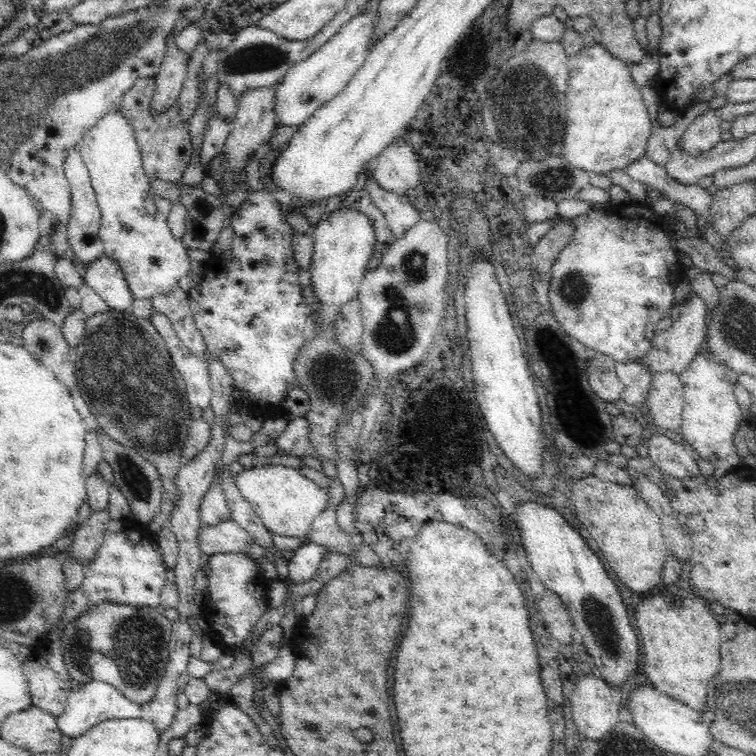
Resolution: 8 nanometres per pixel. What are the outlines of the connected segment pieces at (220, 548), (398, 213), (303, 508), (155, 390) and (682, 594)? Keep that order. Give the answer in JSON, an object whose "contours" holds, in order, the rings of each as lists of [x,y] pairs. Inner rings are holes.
{"contours":[[[[231,519],[212,526],[201,526],[198,532],[200,550],[209,557],[219,552],[242,552],[248,555],[254,537]]],[[[371,165],[363,167],[363,171],[368,175],[366,190],[368,190],[372,202],[384,214],[388,228],[393,232],[395,238],[400,238],[400,236],[404,236],[404,232],[408,232],[408,229],[420,220],[420,214],[404,194],[388,192],[380,188],[379,182],[373,177],[370,168]]],[[[266,465],[245,469],[233,478],[240,494],[273,534],[306,538],[312,522],[327,507],[326,492],[304,477],[300,470],[288,466]]],[[[109,308],[85,320],[85,333],[74,350],[73,363],[76,388],[102,431],[148,459],[160,473],[163,502],[160,513],[149,522],[155,535],[168,523],[179,498],[176,478],[188,435],[184,426],[192,421],[186,383],[173,365],[168,345],[150,319],[138,318],[131,310]]],[[[675,584],[636,606],[636,628],[640,636],[640,671],[660,692],[680,700],[697,711],[706,711],[708,682],[718,674],[721,660],[720,622],[709,602]],[[644,656],[644,658],[642,658]]]]}

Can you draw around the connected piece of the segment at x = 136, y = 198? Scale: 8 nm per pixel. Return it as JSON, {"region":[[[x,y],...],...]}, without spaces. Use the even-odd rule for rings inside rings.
{"region":[[[118,109],[112,110],[104,115],[94,128],[82,135],[76,147],[89,170],[92,188],[101,210],[99,237],[104,243],[104,252],[119,264],[133,300],[153,299],[156,294],[170,294],[178,279],[188,274],[190,257],[181,239],[172,235],[168,227],[171,202],[150,193],[151,178],[143,169],[142,153],[136,143],[132,125],[128,124],[128,119]]]}

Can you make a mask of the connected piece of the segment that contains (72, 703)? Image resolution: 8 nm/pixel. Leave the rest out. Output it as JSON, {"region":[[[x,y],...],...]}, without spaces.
{"region":[[[90,681],[71,691],[62,714],[56,717],[56,723],[62,734],[76,738],[104,720],[141,719],[141,715],[142,705],[126,698],[116,687],[102,681]]]}

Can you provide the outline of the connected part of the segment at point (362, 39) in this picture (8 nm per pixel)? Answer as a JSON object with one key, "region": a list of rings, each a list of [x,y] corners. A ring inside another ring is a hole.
{"region":[[[378,11],[358,13],[314,54],[307,56],[303,61],[296,62],[290,70],[287,70],[277,85],[276,98],[274,98],[277,123],[298,129],[316,113],[320,106],[340,94],[373,49],[370,44],[373,44],[376,18],[378,18]]]}

